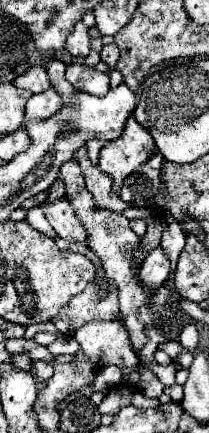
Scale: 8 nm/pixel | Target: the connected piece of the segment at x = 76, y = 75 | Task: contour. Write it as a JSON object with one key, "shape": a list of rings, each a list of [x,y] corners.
{"shape":[[[68,65],[66,69],[66,79],[84,93],[96,95],[96,97],[104,97],[110,91],[110,75],[98,73],[94,71],[94,67],[86,67],[86,65]]]}

